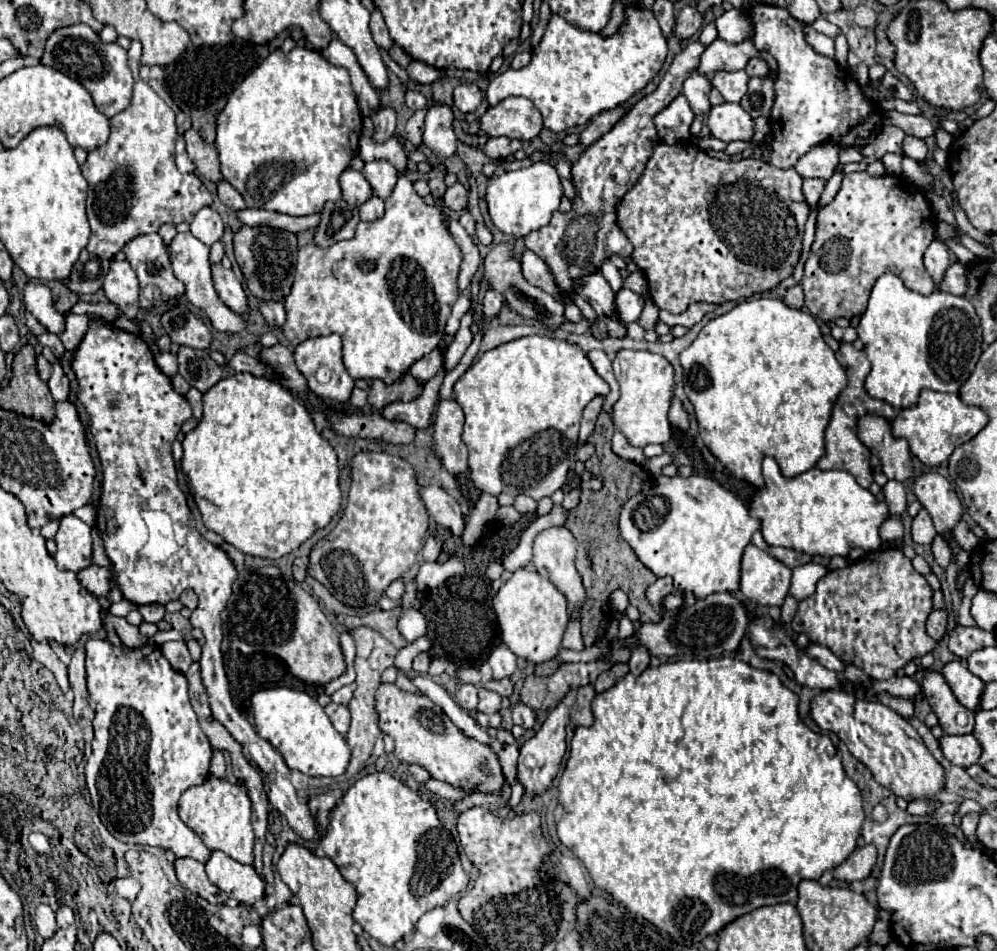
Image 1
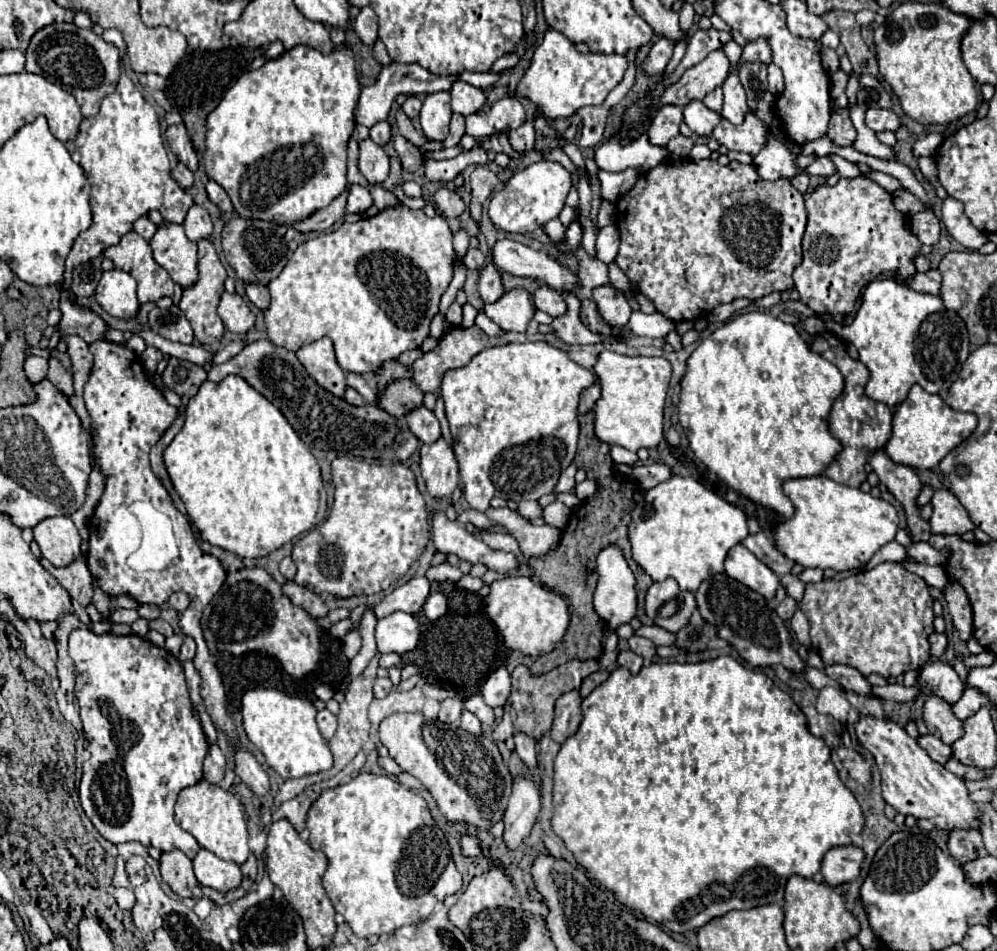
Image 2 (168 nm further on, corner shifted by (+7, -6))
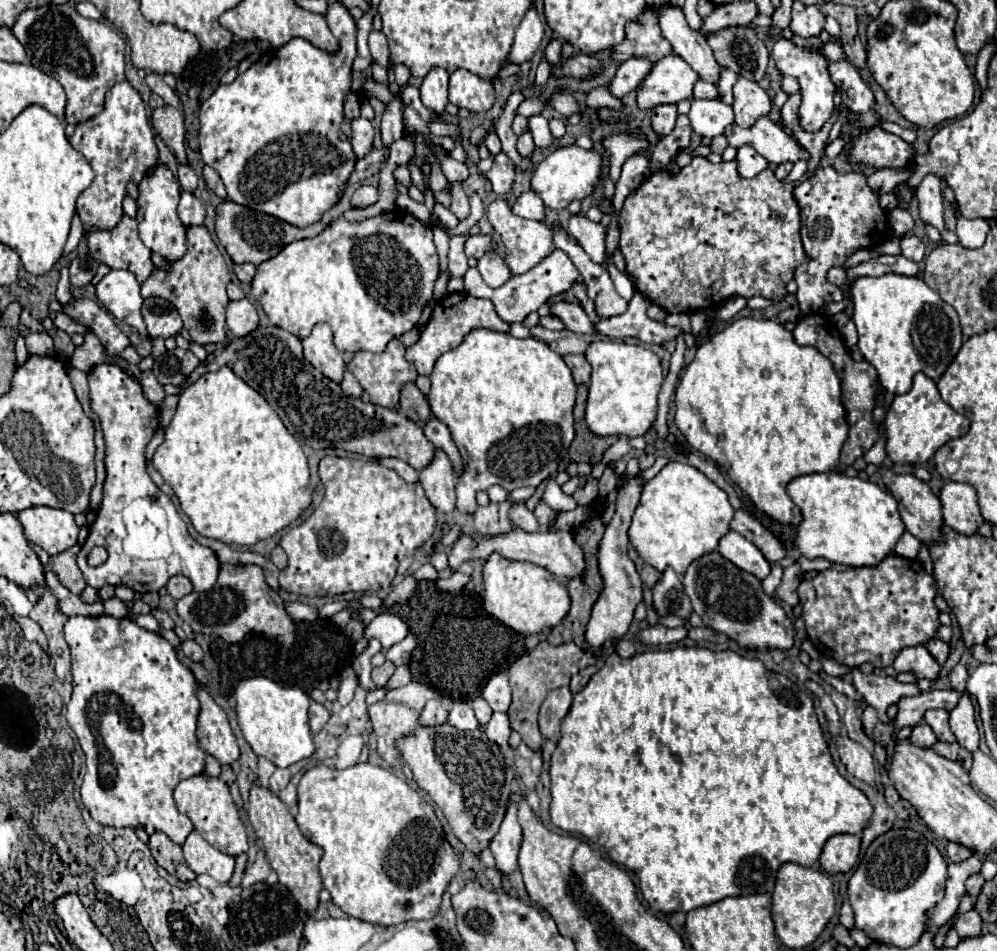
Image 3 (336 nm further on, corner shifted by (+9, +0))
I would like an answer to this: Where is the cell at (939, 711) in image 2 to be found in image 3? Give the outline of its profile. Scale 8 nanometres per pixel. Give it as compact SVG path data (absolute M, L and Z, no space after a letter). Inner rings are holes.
M927 710L925 722L933 728L935 736L943 742L955 742L955 736L949 728L949 712L947 710Z

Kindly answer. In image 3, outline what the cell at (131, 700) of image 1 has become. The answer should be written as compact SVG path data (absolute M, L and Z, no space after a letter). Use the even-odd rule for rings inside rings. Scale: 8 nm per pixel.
M73 616L67 620L65 624L65 640L71 648L71 670L73 670L73 696L67 704L67 722L73 728L73 732L79 738L79 744L85 752L85 778L81 784L81 800L85 804L85 808L89 810L91 818L103 826L113 826L113 828L143 828L149 836L153 832L163 832L167 834L173 842L183 844L187 840L187 836L193 832L193 824L187 816L179 814L175 802L173 802L173 790L175 786L183 780L183 778L191 778L203 772L205 768L205 750L199 746L197 740L197 716L199 716L199 700L195 696L195 676L189 668L185 668L179 660L177 654L173 650L173 646L159 634L149 632L141 626L137 626L131 618L111 618L111 616L97 616L97 618L89 618L89 616Z

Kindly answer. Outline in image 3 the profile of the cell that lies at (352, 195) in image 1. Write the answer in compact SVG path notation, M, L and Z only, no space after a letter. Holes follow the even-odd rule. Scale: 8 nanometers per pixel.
M371 184L359 186L351 196L351 206L353 208L367 208L367 206L371 206L375 202L377 202L377 188L371 186Z

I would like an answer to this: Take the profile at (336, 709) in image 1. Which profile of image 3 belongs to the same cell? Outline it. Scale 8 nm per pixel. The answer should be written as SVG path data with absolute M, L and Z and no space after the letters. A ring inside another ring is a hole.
M311 702L311 706L309 706L309 726L311 726L311 732L317 734L327 724L329 716L331 714L329 714L329 710L323 704Z

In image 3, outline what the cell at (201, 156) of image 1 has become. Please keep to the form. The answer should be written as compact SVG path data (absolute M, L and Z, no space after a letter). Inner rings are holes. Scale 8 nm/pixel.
M163 106L153 110L151 114L153 128L161 136L161 140L169 146L169 150L175 154L175 158L185 164L185 124L183 124L183 112L173 106Z

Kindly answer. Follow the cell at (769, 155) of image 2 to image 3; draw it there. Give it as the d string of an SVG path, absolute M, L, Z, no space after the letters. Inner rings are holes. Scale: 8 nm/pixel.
M741 146L737 150L737 164L739 164L739 174L745 178L753 178L769 166L769 162L755 148L749 146Z

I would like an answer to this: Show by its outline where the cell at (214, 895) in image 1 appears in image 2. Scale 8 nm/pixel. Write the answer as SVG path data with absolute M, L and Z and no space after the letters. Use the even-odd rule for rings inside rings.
M181 850L163 852L159 858L161 878L171 886L175 894L181 898L201 898L201 884L193 874L191 860Z

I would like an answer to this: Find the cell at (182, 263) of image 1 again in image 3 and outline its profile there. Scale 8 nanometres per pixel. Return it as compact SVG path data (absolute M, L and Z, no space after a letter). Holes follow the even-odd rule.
M157 166L153 174L149 174L139 184L139 200L137 200L137 224L139 224L139 236L143 244L161 254L169 262L177 262L187 252L187 228L177 216L177 204L179 204L179 184L173 172L167 166Z

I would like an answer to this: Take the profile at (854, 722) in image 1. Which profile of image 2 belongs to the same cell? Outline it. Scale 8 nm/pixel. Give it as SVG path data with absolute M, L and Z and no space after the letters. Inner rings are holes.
M865 716L857 724L847 724L847 730L855 734L863 748L875 758L875 764L881 770L883 798L897 812L905 816L911 814L915 818L927 818L943 832L981 828L981 810L969 800L965 782L945 770L945 766L939 762L931 760L917 740L911 738L899 724Z

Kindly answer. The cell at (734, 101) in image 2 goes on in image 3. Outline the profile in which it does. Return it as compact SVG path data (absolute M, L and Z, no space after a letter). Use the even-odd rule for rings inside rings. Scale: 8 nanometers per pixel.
M739 78L733 86L733 112L735 112L735 124L749 128L757 116L765 116L771 110L771 98L767 92L751 80Z

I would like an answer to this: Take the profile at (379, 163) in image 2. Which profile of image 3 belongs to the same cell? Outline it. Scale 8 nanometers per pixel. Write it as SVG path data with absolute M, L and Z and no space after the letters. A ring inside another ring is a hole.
M357 118L351 122L351 128L353 128L353 138L351 138L353 152L357 154L357 158L363 158L373 148L373 126L365 118Z

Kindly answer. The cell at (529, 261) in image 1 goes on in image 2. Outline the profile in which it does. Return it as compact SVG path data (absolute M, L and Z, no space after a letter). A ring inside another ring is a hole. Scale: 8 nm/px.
M537 286L537 290L533 292L533 302L537 310L543 310L553 318L563 316L567 312L567 304L563 296L557 290L551 290L549 286Z

